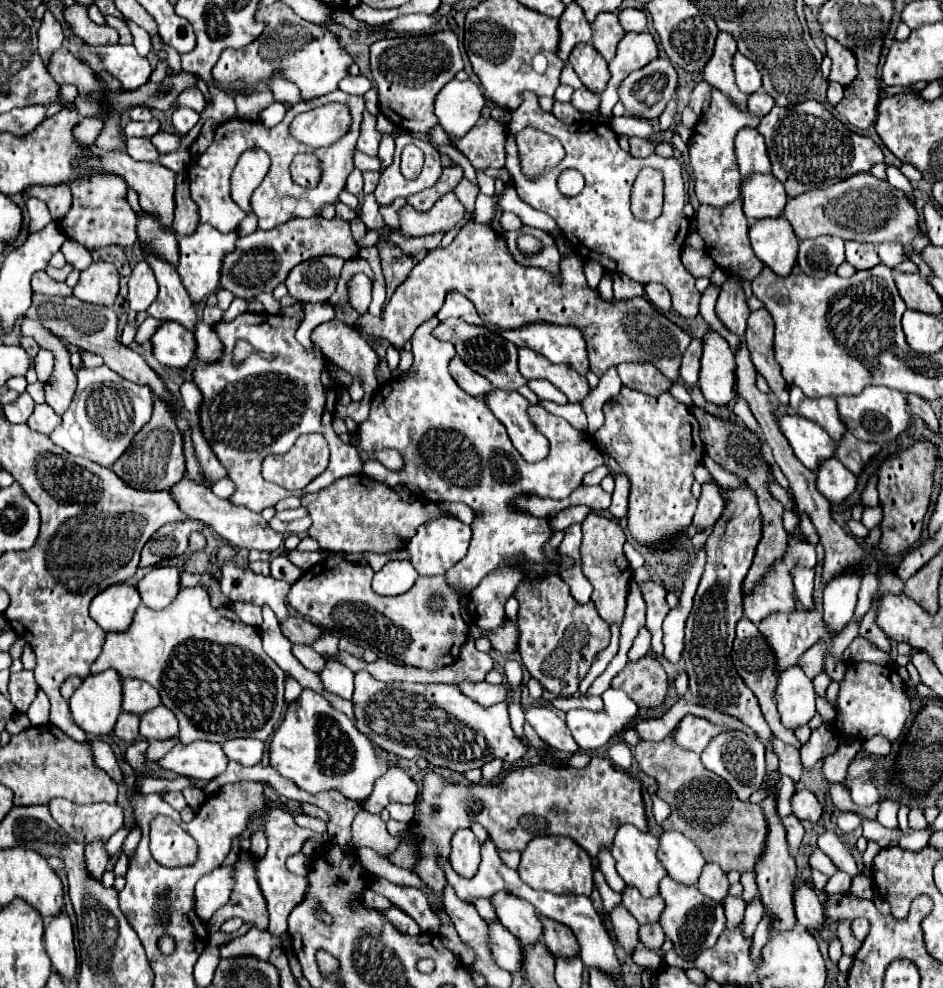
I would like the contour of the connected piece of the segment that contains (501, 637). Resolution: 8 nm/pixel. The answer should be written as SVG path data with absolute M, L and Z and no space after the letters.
M507 619L505 625L501 629L497 629L497 633L481 633L479 629L471 629L473 639L479 637L487 637L493 643L493 649L497 649L503 655L513 655L517 651L517 639L519 639L519 629L513 627L513 623Z

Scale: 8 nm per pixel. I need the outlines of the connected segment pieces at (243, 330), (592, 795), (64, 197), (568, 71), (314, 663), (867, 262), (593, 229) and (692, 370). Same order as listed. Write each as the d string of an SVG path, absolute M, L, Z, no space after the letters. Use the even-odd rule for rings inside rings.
M243 313L231 323L219 323L213 329L225 345L225 357L211 365L199 361L193 373L193 379L203 393L199 413L203 433L217 453L217 459L229 471L229 479L237 485L231 501L249 507L255 513L277 505L277 501L293 493L275 483L263 481L261 459L267 455L287 453L303 433L321 433L329 443L331 461L321 477L315 477L301 493L315 493L341 477L355 475L363 465L357 449L341 443L337 433L331 429L339 395L337 365L329 361L317 345L313 345L313 349L305 349L295 339L299 325L299 317L269 313ZM239 339L247 341L253 347L253 353L241 361L241 365L233 365L233 349ZM267 355L275 355L275 359L267 361Z
M601 753L591 755L589 765L583 769L531 765L515 767L497 785L453 781L441 773L427 773L423 779L421 799L415 805L415 817L409 825L411 841L415 845L417 863L413 871L433 891L437 899L435 913L441 919L439 935L443 945L461 961L461 965L473 964L473 951L459 939L453 921L445 913L443 891L448 884L445 871L439 867L439 857L447 859L451 853L451 837L457 829L467 829L471 823L479 823L487 829L493 843L499 849L523 851L535 837L565 835L581 845L591 857L597 857L601 849L611 849L617 829L625 823L635 825L639 831L649 831L645 805L641 797L641 779L615 767Z
M55 185L55 187L33 187L23 193L25 199L37 197L47 204L53 221L61 221L65 213L71 207L71 191L67 185Z
M567 63L565 67L563 67L563 71L561 71L561 83L565 83L565 85L571 85L573 89L577 89L577 85L579 85L579 79L577 79L577 73L573 71L573 67Z
M293 645L293 655L301 661L303 667L313 669L313 671L321 671L325 667L325 661L321 659L319 653L315 653L311 649L311 645Z
M847 241L845 243L845 253L847 253L847 261L857 269L871 269L879 263L879 257L877 257L877 247L871 245L871 243L853 243L853 241Z
M523 93L523 103L519 109L513 111L513 117L511 117L511 123L509 123L509 129L513 133L517 133L519 129L523 127L537 127L545 133L551 133L553 137L557 137L561 141L561 145L565 147L565 159L541 173L539 177L535 179L529 179L523 171L521 171L520 159L518 157L518 149L516 142L513 141L513 137L509 137L507 141L507 163L505 167L509 169L511 177L513 177L513 185L517 189L517 195L521 197L521 201L525 201L527 205L531 205L533 209L539 209L547 215L551 215L555 219L555 223L561 227L565 239L571 243L573 251L579 253L579 249L591 249L593 257L603 265L605 271L609 273L621 273L621 275L627 275L635 281L641 281L641 283L661 283L669 289L671 297L673 297L673 309L685 317L685 319L693 319L697 313L699 313L699 299L701 299L701 293L697 291L695 287L695 277L683 267L679 255L681 255L681 245L685 243L685 237L687 237L687 229L689 229L689 223L687 223L687 217L683 213L683 205L685 205L685 185L683 185L683 175L681 175L681 165L675 157L671 159L665 159L665 157L659 157L659 155L649 155L645 159L637 159L633 157L631 153L625 153L619 143L617 143L617 135L613 133L611 127L605 127L603 123L597 123L597 121L579 121L575 123L571 129L569 125L561 123L559 119L555 119L553 113L545 113L541 107L539 107L539 101L533 93ZM643 167L653 167L653 169L661 169L663 177L665 177L665 203L663 203L663 213L655 219L655 221L637 221L631 213L631 187L633 187L633 181L637 177L637 173L643 169ZM565 169L577 169L579 173L583 173L585 177L585 189L583 193L579 193L577 197L573 199L567 199L565 195L559 193L557 189L557 177L561 175L561 171ZM685 219L685 237L683 241L677 241L679 237L679 231L681 231L681 223Z
M693 339L691 345L687 347L681 363L681 379L687 385L697 385L699 379L699 359L703 351L703 339Z

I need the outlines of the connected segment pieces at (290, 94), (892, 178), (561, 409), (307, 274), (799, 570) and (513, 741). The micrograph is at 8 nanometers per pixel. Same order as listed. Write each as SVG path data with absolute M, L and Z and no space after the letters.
M273 75L269 81L267 81L267 89L271 91L271 95L275 97L275 101L281 101L281 103L289 103L289 105L295 105L301 101L301 93L297 89L295 83L283 79L281 75Z
M887 167L887 181L895 187L895 189L899 189L899 191L903 191L903 195L909 199L909 203L915 203L915 195L913 195L913 187L911 187L911 183L903 177L903 173L897 169L897 167Z
M541 400L540 405L553 415L561 415L563 419L567 419L575 429L585 431L587 427L587 417L583 413L583 407L577 405L557 405L551 401Z
M317 257L297 265L285 281L289 295L303 301L327 301L335 293L341 267L343 261L337 257Z
M795 567L791 569L791 579L795 585L795 591L799 595L799 601L805 609L813 609L813 573L815 569L805 569L805 567Z
M367 671L355 673L355 693L353 693L353 713L357 729L375 741L381 749L403 757L417 759L423 757L435 767L449 769L453 773L465 773L475 767L483 767L487 761L501 757L503 761L517 761L527 751L529 745L525 739L517 737L511 729L507 703L497 703L491 707L483 707L471 699L467 699L455 685L415 685L415 683L381 683L373 679Z

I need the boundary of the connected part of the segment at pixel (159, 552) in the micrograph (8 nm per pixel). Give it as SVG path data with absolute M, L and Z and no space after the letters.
M185 521L181 525L163 525L145 545L141 553L139 567L153 567L163 559L177 557L185 553L187 539L191 531L201 531L203 525L199 521Z

